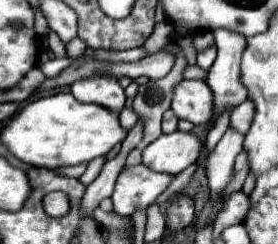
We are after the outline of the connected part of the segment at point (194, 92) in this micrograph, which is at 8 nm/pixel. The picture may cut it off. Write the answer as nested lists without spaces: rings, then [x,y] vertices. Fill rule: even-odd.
[[[181,80],[173,88],[171,108],[177,118],[205,126],[213,116],[213,94],[203,80]]]

